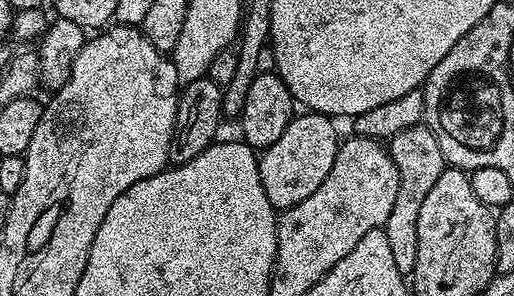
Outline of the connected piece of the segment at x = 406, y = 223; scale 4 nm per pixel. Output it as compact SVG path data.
M423 123L405 127L405 131L397 131L397 135L390 139L389 152L399 172L399 186L397 200L393 202L393 211L389 211L389 219L382 230L389 239L397 271L411 275L414 274L417 263L417 215L421 215L421 203L425 203L425 195L429 195L433 183L441 179L445 162L433 131Z

